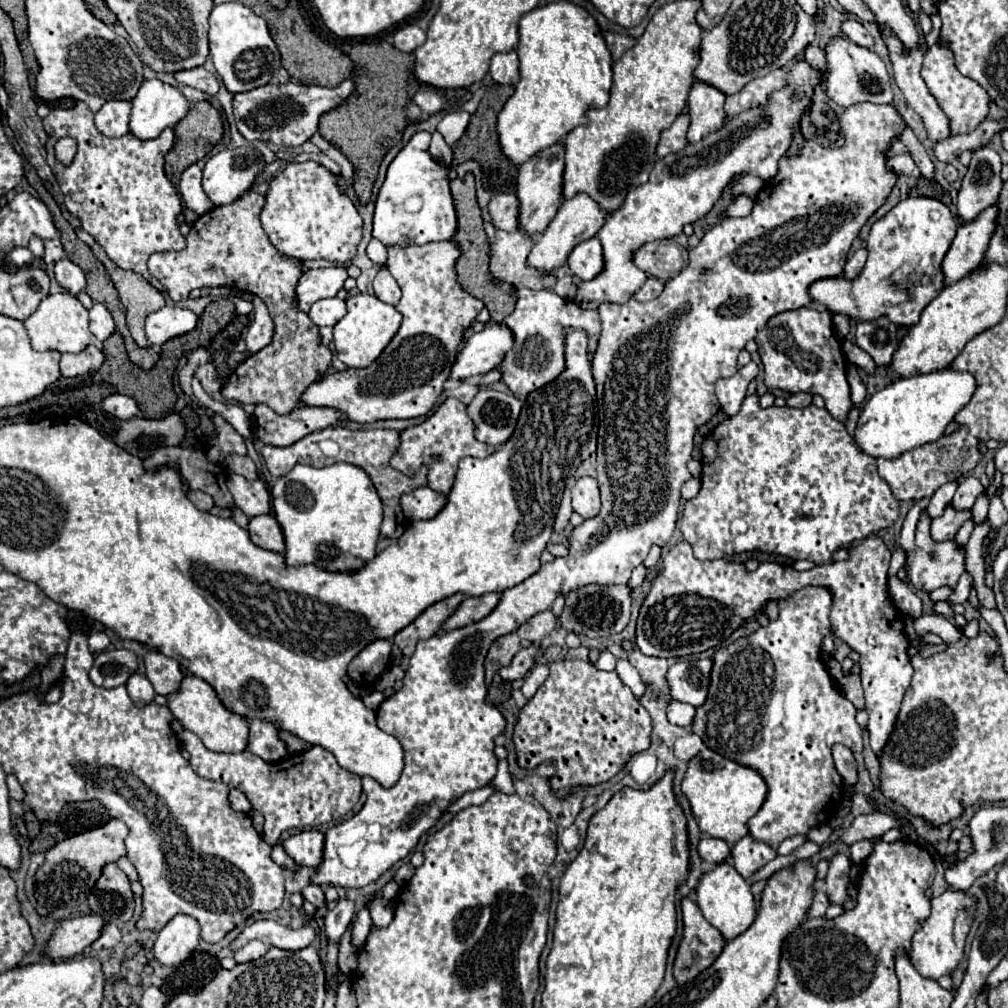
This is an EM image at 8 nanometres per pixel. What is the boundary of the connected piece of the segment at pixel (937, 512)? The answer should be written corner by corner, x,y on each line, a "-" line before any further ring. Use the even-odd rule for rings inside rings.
958,481
944,483
944,485
942,485
934,495
932,495
930,505
926,507
928,515
932,515
932,517
940,517
940,515
944,513
944,509
950,505
950,501
952,501
956,489
958,489

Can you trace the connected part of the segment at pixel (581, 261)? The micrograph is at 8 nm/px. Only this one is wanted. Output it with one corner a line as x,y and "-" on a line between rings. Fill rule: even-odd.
592,237
576,245
568,255
568,267
582,281
590,281
598,277
604,271
604,253
600,241

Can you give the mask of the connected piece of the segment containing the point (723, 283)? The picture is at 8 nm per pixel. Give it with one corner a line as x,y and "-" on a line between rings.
854,103
844,109
838,123
838,139
830,145
808,139
794,155
782,155
778,175
764,183
762,191
756,195
752,213
744,219
724,219
710,229
700,245
690,249
686,269
664,285
660,297
646,303
630,297
622,305
602,303
598,307
604,329
594,353
592,373
596,383
596,413
600,419
596,469
602,509
596,519
586,519
580,527
574,527
568,559
544,563
536,575
504,591
498,607
482,621
446,631
444,635
434,635
416,645
404,675
404,687
388,697
376,711
378,727
402,739
406,761
402,777
396,787
390,789
380,787
370,777
362,777
368,799
360,813
326,831
324,861
316,869
312,883
340,887
366,887
374,883
394,863
414,851
420,837
440,821
452,801
488,785
496,777
498,767
494,739
506,727
504,715
494,705
486,703
488,685
484,681
484,659
492,643
502,635
514,633
532,615
550,609
558,593
568,593
590,583
628,583
634,567
644,563
650,547
664,547
670,541
678,519
680,487
692,479
686,463
692,459
694,437
698,427
706,425
720,411
720,403
714,395
716,381
738,373
738,353
748,339
754,339
762,331
770,317
812,303
808,293
812,283
844,273
852,241
866,221
886,203
898,181
898,173
886,165
892,143
896,143
906,129
906,121
894,105

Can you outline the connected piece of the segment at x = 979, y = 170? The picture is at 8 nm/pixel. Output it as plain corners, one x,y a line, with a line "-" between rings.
992,147
972,153
972,161
958,193
958,215
972,221
984,207
996,203
1002,187
1002,161

